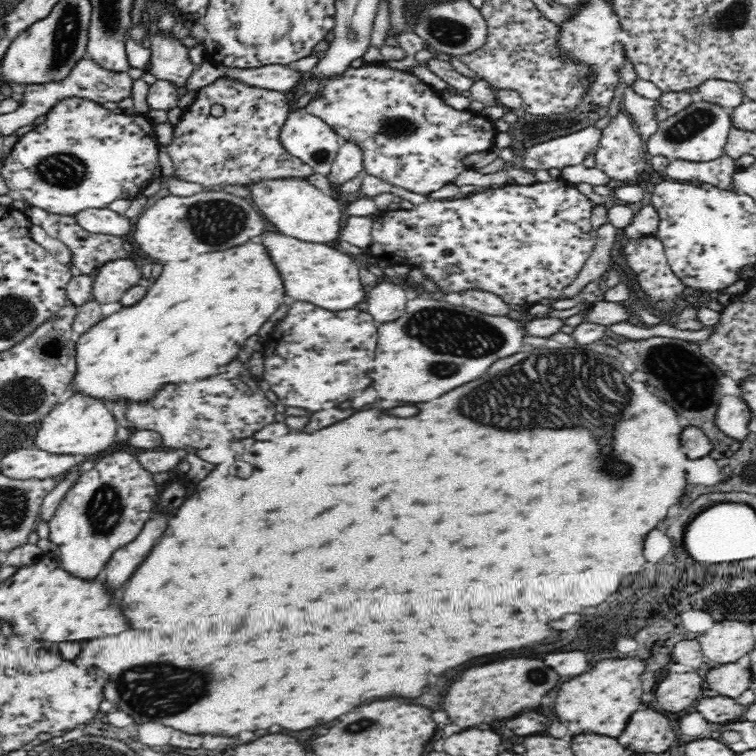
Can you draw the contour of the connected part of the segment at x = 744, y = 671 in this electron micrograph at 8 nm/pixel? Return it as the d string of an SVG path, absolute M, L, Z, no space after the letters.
M744 656L742 660L738 660L734 664L712 668L706 676L706 682L708 682L710 690L716 690L722 696L738 698L744 690L748 690L752 686L748 656Z

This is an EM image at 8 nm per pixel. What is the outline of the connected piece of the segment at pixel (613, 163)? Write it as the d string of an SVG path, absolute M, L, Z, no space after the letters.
M621 112L610 126L602 130L601 136L600 146L594 154L594 166L602 170L610 180L624 183L624 185L636 184L640 175L645 175L646 168L649 167L649 155L644 143L644 135L633 125L630 116Z

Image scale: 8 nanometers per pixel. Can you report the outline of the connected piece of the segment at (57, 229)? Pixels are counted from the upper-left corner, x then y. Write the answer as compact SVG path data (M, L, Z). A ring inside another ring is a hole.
M38 207L25 208L25 212L29 212L29 219L32 225L41 226L49 236L61 240L72 251L71 267L74 274L96 274L103 264L107 262L128 259L129 252L124 250L123 246L125 240L119 236L112 236L107 234L92 234L80 227L76 223L76 219L68 215L52 214L47 210L42 210Z

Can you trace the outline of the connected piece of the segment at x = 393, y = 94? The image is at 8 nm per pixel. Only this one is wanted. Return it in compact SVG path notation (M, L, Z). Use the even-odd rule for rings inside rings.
M365 62L362 66L348 66L342 74L315 76L306 74L298 82L302 92L312 95L304 107L309 114L328 124L343 142L352 142L362 150L363 172L376 176L398 188L429 195L442 186L455 183L467 167L462 158L472 152L484 152L495 147L495 124L487 117L470 110L456 110L444 103L442 93L429 86L411 72L394 69L385 63Z

